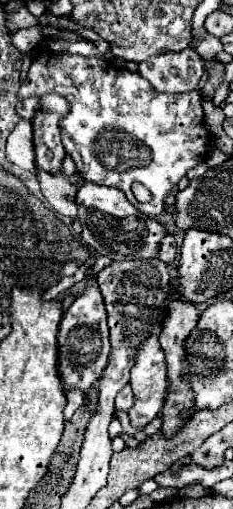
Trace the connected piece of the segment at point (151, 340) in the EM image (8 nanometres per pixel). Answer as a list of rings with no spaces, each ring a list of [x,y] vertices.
[[[161,321],[157,323],[157,329],[153,329],[153,333],[145,339],[145,345],[137,351],[137,357],[135,357],[135,365],[131,369],[131,387],[133,387],[133,395],[135,395],[135,405],[129,409],[129,419],[131,419],[131,425],[135,429],[143,429],[149,421],[153,421],[161,407],[163,407],[163,401],[165,401],[165,395],[167,395],[167,365],[165,365],[165,353],[159,345],[159,335],[161,335]]]

